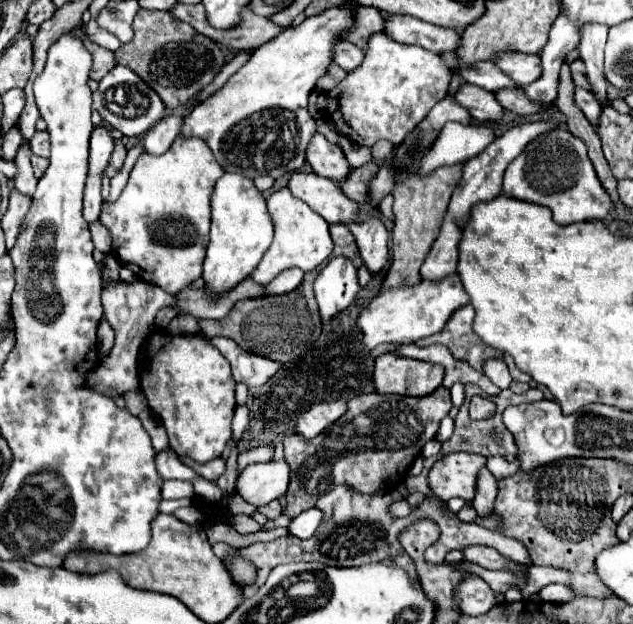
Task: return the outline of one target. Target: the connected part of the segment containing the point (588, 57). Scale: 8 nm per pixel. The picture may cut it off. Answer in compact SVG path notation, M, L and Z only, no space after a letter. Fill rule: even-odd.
M590 23L582 27L580 39L580 59L586 65L586 77L590 83L590 91L598 99L598 105L604 107L606 97L606 79L604 79L604 45L606 45L608 27Z

